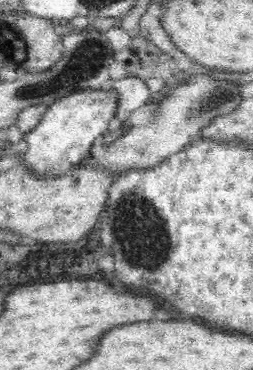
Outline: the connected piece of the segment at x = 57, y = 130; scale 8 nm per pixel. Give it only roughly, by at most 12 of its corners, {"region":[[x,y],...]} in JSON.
{"region":[[120,94],[57,99],[23,135],[39,179],[82,167]]}

